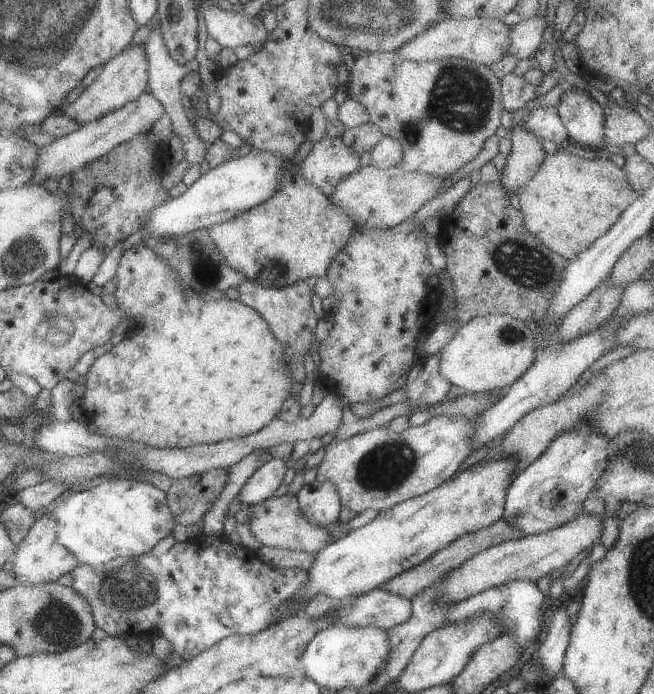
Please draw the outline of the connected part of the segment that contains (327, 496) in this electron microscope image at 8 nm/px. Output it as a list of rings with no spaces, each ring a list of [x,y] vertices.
[[[316,479],[312,484],[305,484],[296,494],[296,499],[306,522],[324,530],[339,521],[343,506],[332,482]]]

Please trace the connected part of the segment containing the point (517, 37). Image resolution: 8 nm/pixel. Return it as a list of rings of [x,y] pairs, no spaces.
[[[536,15],[529,20],[522,19],[515,26],[510,26],[510,52],[508,55],[516,57],[518,62],[534,57],[542,43],[546,26],[548,26],[547,21]]]

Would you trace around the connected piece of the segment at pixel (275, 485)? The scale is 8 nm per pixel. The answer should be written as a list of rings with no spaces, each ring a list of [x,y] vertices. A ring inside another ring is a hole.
[[[280,458],[268,460],[262,468],[258,468],[244,484],[238,497],[243,507],[254,506],[266,498],[274,497],[284,480],[287,467]]]

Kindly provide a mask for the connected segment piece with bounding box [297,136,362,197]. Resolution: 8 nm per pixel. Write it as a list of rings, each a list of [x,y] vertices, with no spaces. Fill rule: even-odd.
[[[327,136],[321,142],[314,143],[297,170],[310,184],[330,197],[344,176],[362,168],[360,157],[352,148],[344,146],[342,137]]]

